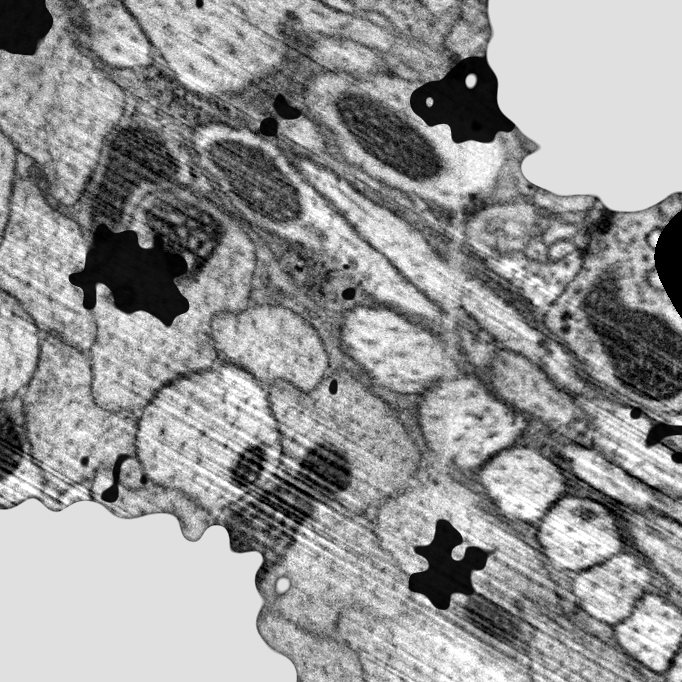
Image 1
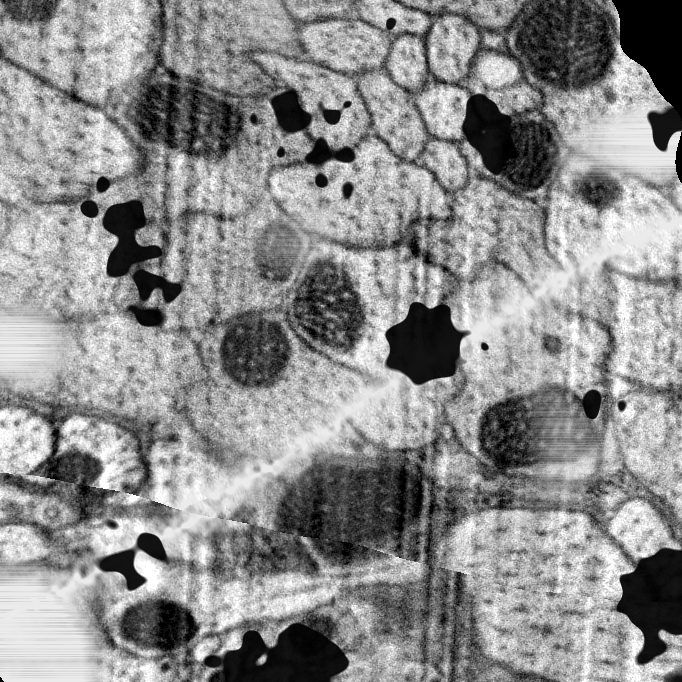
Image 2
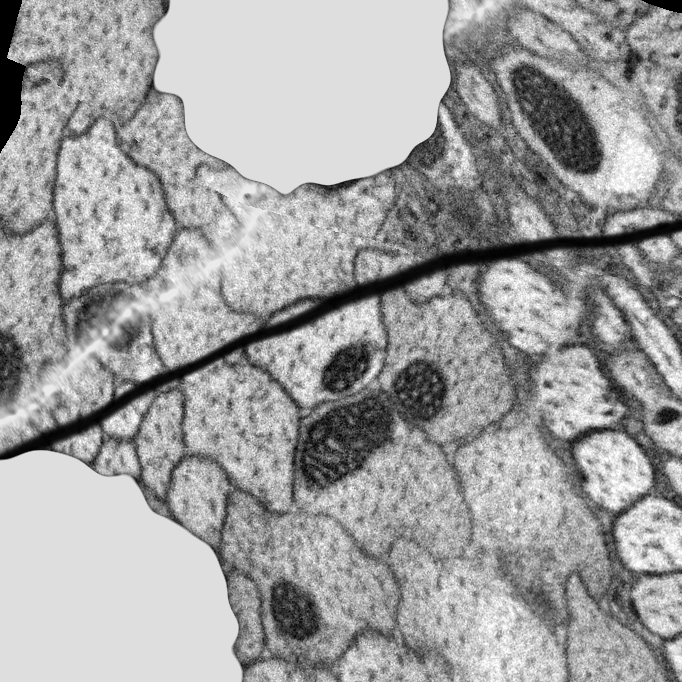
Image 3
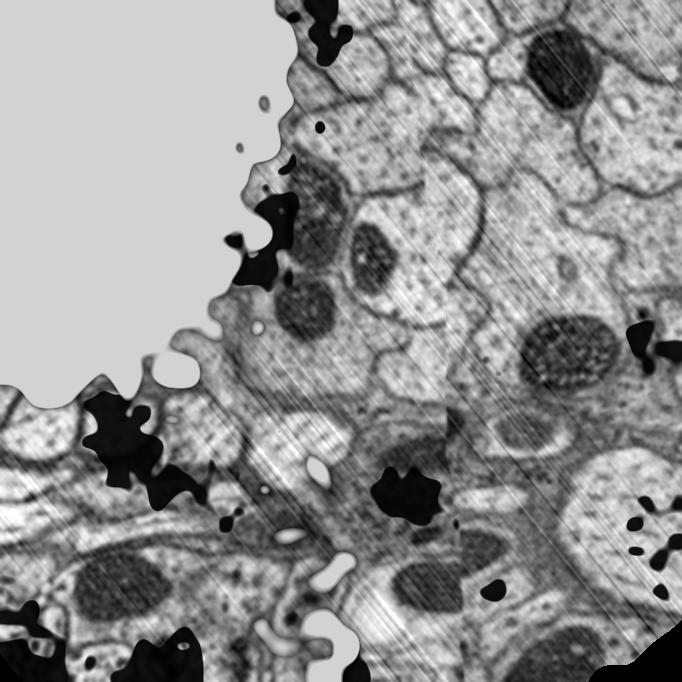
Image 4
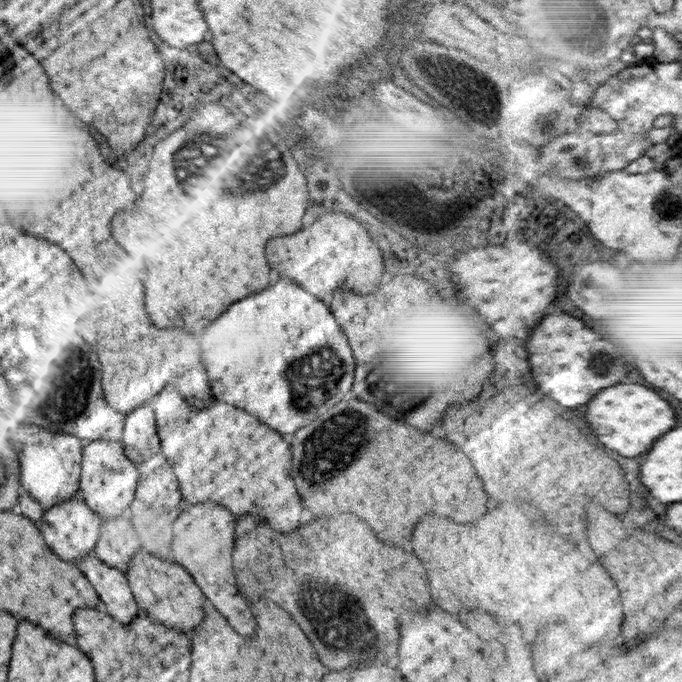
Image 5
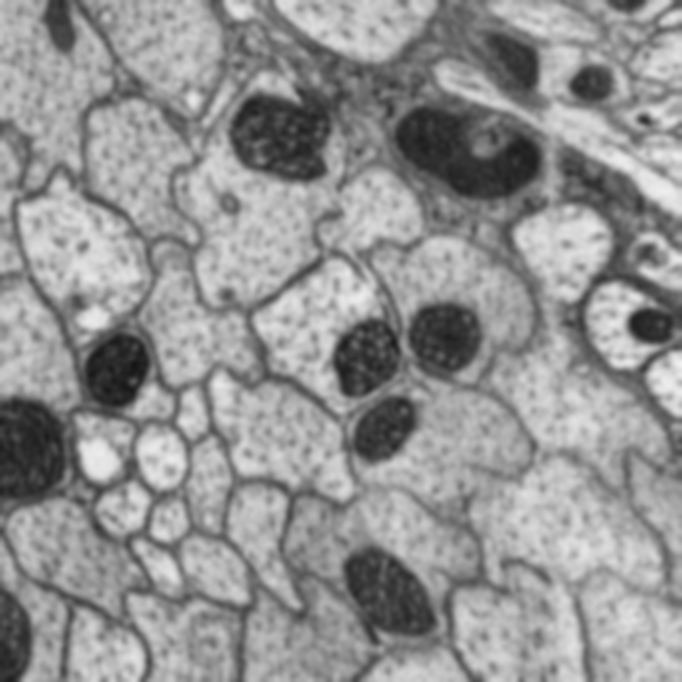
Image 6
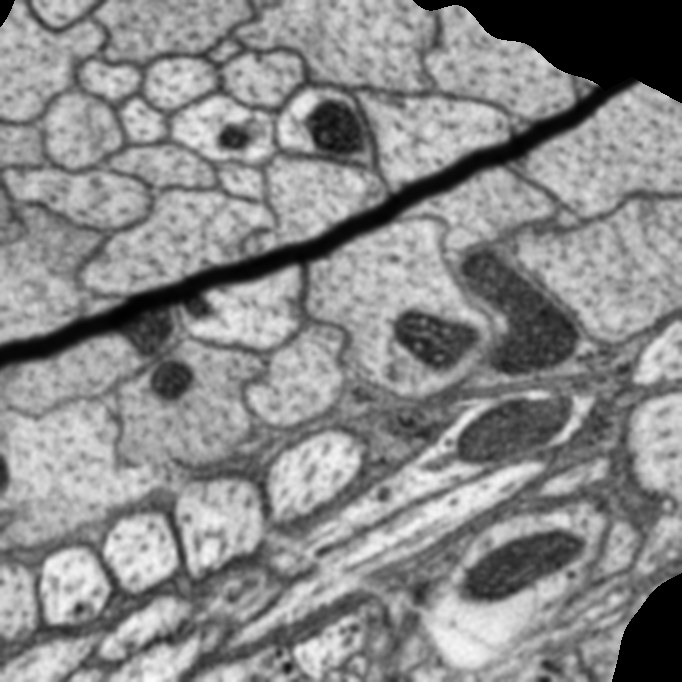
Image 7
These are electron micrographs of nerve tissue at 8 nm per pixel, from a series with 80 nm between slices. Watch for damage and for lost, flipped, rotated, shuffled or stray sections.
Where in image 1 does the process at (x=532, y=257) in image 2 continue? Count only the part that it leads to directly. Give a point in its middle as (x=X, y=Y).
(x=69, y=439)

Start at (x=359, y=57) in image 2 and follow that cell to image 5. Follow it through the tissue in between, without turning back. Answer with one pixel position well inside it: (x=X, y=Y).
(x=163, y=591)

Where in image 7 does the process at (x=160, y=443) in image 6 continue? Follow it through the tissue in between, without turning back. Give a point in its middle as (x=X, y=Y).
(x=218, y=127)

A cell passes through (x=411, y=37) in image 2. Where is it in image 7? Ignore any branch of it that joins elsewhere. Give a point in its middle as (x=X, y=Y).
(x=141, y=122)

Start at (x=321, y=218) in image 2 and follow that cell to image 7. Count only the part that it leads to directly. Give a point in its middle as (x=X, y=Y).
(x=189, y=244)

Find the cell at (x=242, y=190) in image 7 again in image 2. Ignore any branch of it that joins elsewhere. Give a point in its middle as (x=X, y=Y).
(x=446, y=158)

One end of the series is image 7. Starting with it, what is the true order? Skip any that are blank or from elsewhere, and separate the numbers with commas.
7, 1, 3, 4, 5, 6, 2

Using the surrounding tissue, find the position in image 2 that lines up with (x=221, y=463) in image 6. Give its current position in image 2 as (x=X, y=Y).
(x=388, y=129)

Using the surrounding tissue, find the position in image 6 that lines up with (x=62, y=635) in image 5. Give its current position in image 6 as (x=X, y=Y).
(x=117, y=627)

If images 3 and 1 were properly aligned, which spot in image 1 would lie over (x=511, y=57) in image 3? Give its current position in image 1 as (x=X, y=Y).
(x=337, y=94)

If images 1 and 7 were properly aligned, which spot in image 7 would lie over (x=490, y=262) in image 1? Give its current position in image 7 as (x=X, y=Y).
(x=354, y=619)

